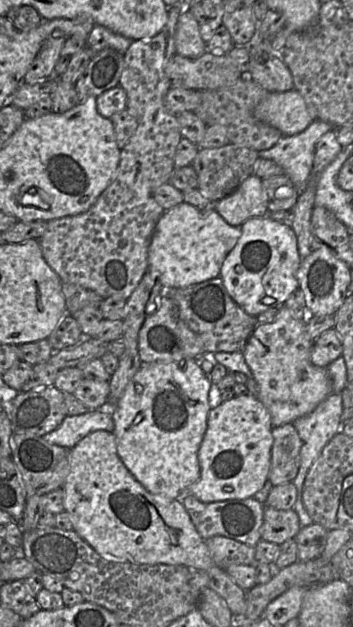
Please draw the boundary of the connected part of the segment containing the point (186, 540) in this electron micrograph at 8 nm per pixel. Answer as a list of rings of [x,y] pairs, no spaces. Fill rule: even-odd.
[[[91,432],[71,449],[70,468],[62,489],[64,511],[72,518],[73,530],[101,556],[135,564],[184,565],[205,571],[215,566],[206,541],[196,530],[182,501],[148,492],[118,456],[113,432]]]

